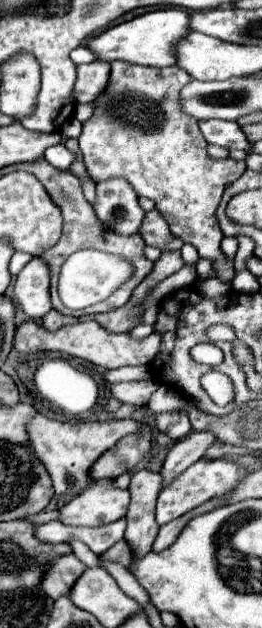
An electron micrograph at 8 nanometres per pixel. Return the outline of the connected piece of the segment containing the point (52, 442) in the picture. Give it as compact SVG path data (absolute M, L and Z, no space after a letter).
M36 412L34 418L28 422L28 436L30 436L30 444L36 452L36 456L40 458L40 462L46 466L54 490L60 496L68 496L68 494L76 494L80 490L86 488L86 484L90 482L88 478L88 468L98 460L98 456L112 448L120 438L128 436L128 434L136 434L136 432L146 432L146 434L154 434L154 428L142 422L136 422L132 418L122 418L122 420L110 420L110 422L98 422L98 420L90 420L90 422L60 422L60 420L52 420L46 418L44 414Z

